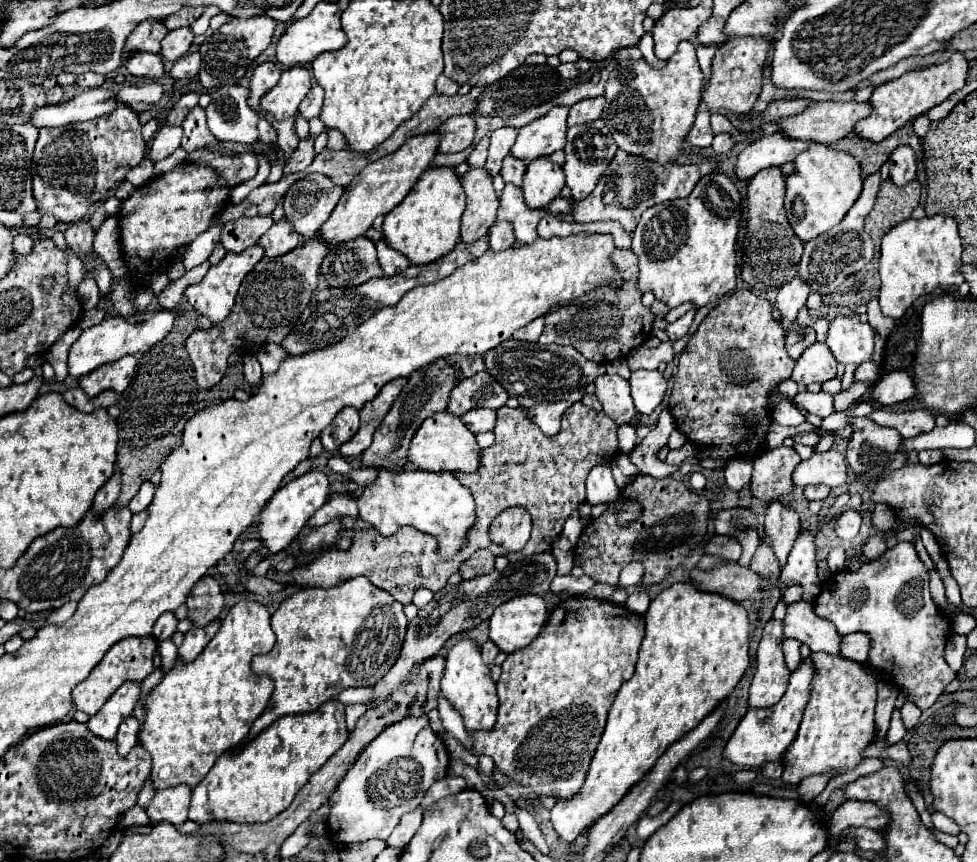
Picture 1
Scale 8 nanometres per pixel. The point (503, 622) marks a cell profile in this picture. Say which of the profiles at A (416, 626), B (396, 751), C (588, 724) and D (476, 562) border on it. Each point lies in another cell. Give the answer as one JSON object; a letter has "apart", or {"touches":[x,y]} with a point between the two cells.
{"A":{"touches":[511,599]},"B":"apart","C":{"touches":[533,639]},"D":"apart"}

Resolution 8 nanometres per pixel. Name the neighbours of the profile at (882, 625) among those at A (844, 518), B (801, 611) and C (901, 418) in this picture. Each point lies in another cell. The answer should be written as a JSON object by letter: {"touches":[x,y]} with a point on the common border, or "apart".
{"A":"apart","B":{"touches":[826,619]},"C":"apart"}

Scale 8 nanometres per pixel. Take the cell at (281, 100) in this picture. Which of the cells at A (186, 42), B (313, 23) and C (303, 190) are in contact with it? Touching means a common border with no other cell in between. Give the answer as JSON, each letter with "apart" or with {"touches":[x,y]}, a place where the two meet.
{"A":"apart","B":{"touches":[295,65]},"C":"apart"}

